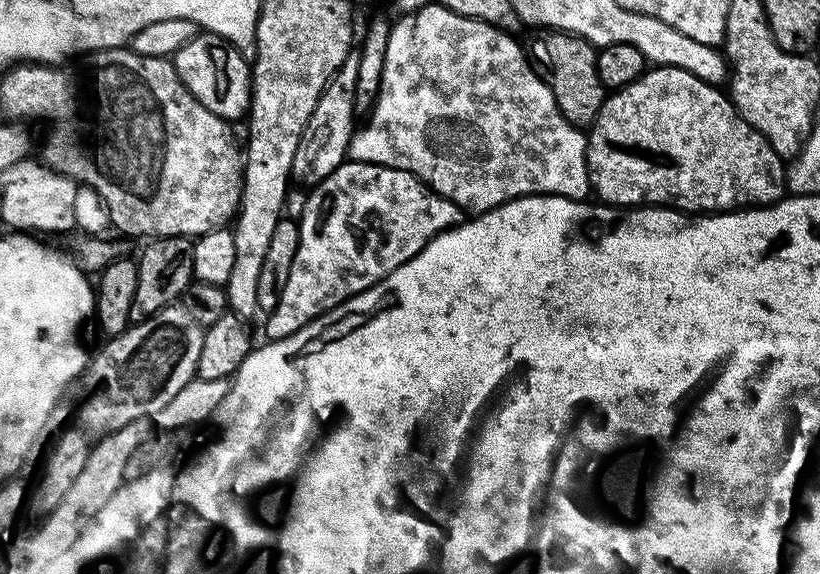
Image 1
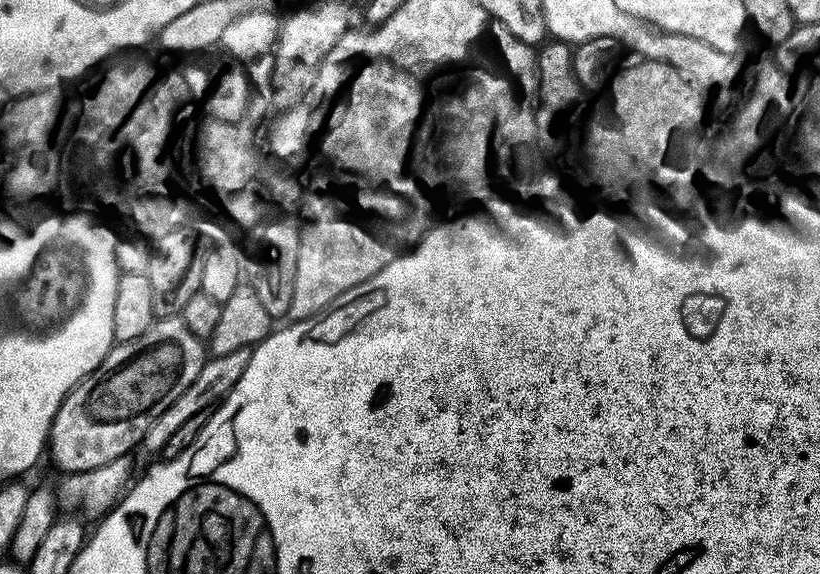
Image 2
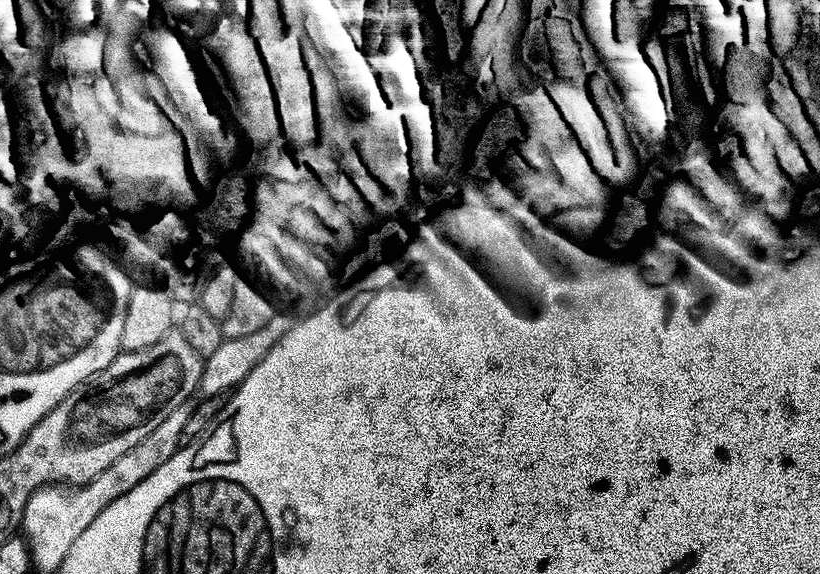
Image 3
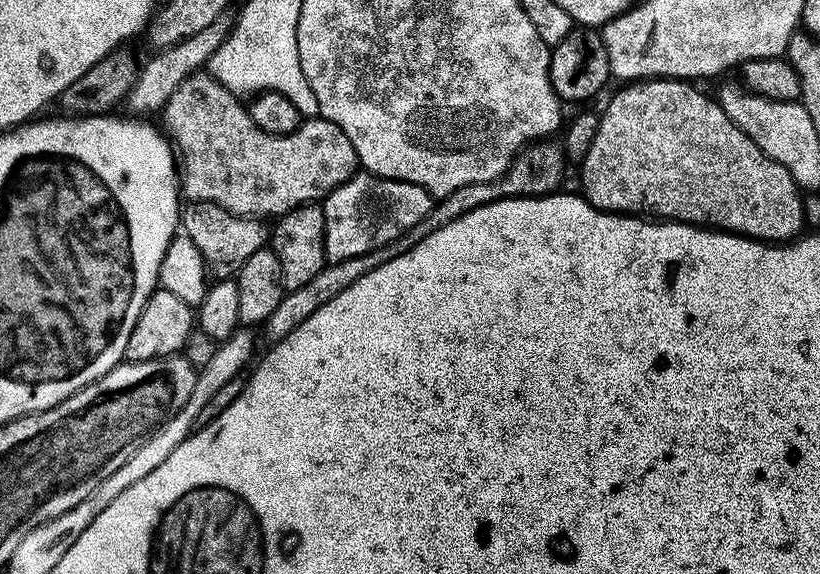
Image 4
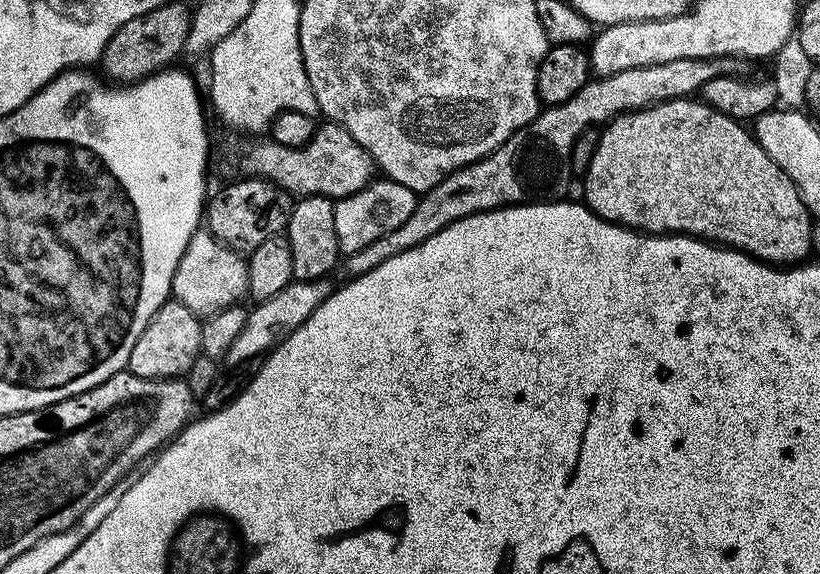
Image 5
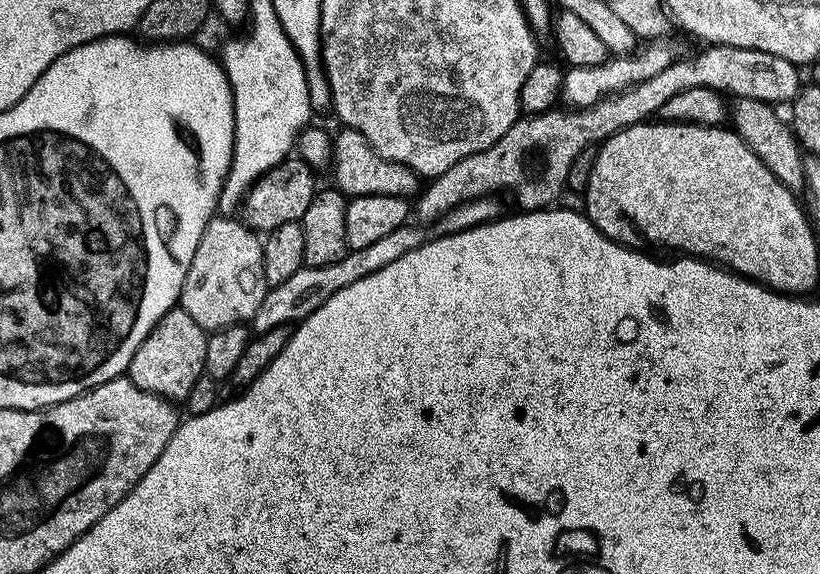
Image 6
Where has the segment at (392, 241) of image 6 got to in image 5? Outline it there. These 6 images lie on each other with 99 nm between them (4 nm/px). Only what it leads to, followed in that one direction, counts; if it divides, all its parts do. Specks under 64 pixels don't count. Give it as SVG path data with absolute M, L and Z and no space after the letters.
M293 279L292 283L287 284L278 294L274 294L268 300L259 301L255 305L256 309L248 312L246 326L242 334L238 334L238 338L234 340L234 346L230 346L227 359L229 361L248 360L251 356L258 355L259 352L267 353L281 340L285 340L291 332L298 330L298 326L302 326L302 322L306 322L306 318L310 318L310 314L314 314L314 310L318 310L318 306L322 306L324 299L332 295L334 288L328 283L327 279Z

